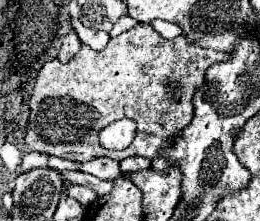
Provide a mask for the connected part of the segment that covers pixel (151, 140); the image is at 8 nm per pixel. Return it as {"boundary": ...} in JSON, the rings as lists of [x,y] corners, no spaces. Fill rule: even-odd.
{"boundary":[[[138,23],[134,29],[112,37],[102,51],[82,45],[78,55],[68,63],[52,59],[40,69],[30,97],[26,143],[38,153],[72,161],[88,161],[94,157],[122,161],[134,155],[154,161],[166,147],[174,145],[176,135],[194,119],[192,97],[206,79],[206,69],[228,59],[230,53],[202,49],[182,35],[166,40],[148,23]],[[166,79],[174,79],[178,85],[176,101],[166,95]],[[124,117],[138,123],[136,139],[122,151],[104,149],[98,133],[108,123]]]}

